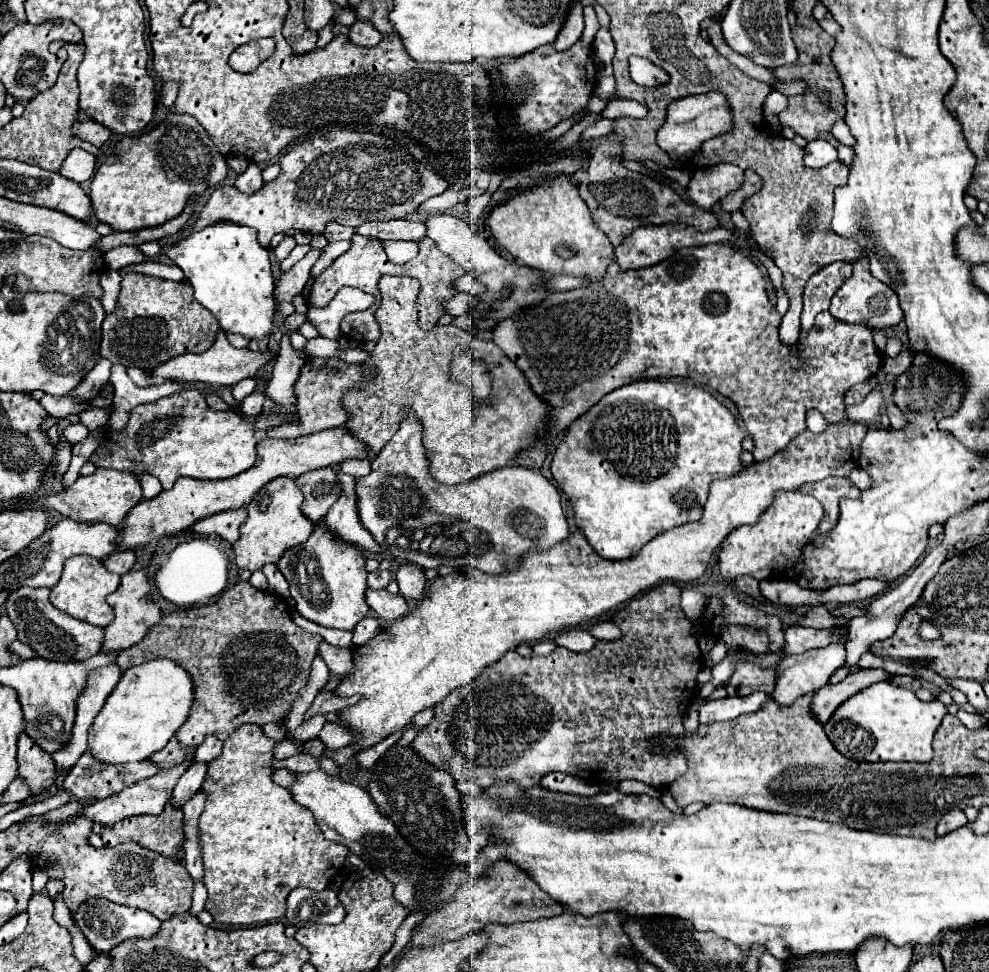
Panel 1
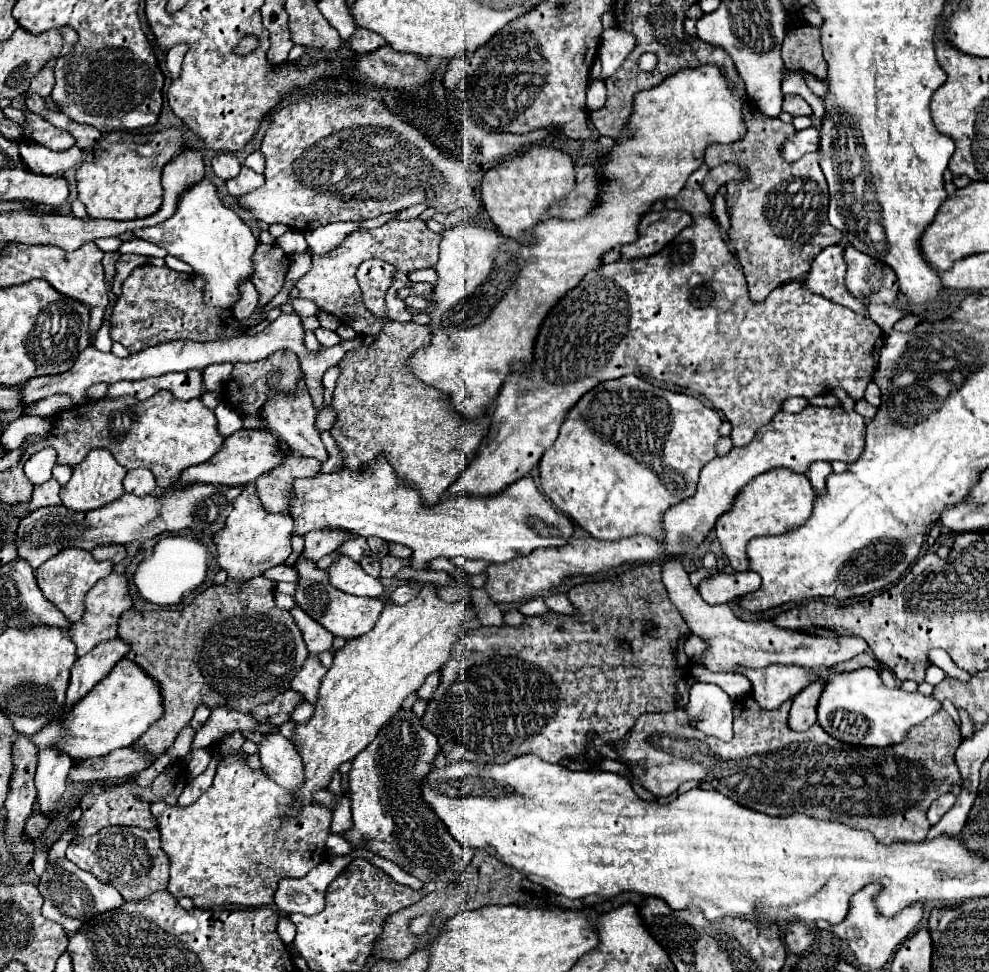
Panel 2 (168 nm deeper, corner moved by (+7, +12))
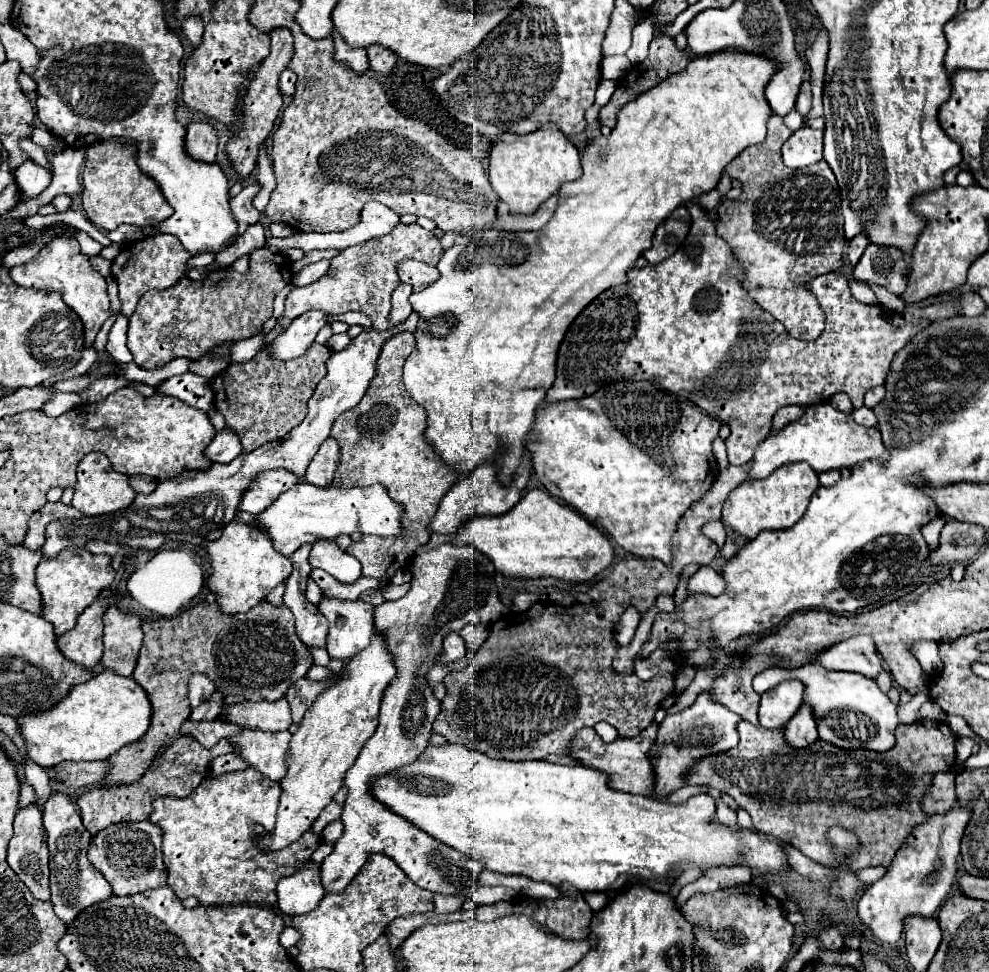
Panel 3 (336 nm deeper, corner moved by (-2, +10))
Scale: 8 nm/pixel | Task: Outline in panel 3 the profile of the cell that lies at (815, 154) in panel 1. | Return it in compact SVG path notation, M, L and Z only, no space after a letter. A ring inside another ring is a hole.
M803 126L783 144L783 162L789 168L805 168L823 158L823 130Z

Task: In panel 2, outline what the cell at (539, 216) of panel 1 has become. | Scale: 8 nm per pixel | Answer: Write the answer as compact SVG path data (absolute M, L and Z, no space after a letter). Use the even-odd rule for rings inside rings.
M532 144L524 152L504 156L482 178L482 202L490 220L504 236L528 242L530 228L548 218L548 206L574 190L572 156L550 146Z

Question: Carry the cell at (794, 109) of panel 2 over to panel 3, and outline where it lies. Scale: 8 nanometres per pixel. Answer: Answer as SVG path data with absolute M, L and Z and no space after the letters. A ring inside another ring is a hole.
M805 80L801 84L799 94L797 96L797 102L795 102L795 110L801 114L801 116L807 116L809 110L812 107L812 92L811 84Z

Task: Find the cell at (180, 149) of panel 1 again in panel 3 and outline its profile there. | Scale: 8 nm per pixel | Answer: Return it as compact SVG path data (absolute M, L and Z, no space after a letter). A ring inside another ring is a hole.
M101 140L91 144L85 156L83 210L95 226L109 232L121 224L153 226L173 214L159 184L137 166L137 146L133 142Z

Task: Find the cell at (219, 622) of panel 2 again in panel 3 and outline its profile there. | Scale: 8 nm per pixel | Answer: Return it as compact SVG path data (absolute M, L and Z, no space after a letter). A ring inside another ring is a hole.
M267 600L259 602L245 614L225 614L217 602L211 602L211 604L199 602L193 608L173 618L159 618L153 622L143 620L141 630L145 634L145 640L143 640L143 648L141 648L133 678L147 690L151 704L155 708L155 714L151 720L151 730L147 730L147 734L139 742L119 750L119 754L113 754L109 758L109 762L113 764L113 770L111 770L111 778L107 778L105 784L131 784L139 780L143 772L149 770L153 758L165 748L165 744L171 738L179 736L183 722L191 714L187 692L189 692L189 678L193 674L205 674L207 678L211 678L215 688L223 692L225 696L241 696L251 702L261 702L261 700L275 702L283 698L287 688L293 686L297 680L301 680L307 674L307 670L313 666L313 656L309 648L299 640L295 632L291 610L287 606L273 606Z

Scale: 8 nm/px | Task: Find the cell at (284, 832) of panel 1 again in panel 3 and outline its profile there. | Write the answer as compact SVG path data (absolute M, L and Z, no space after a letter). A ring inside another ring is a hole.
M247 768L237 770L229 774L221 774L217 778L205 778L201 786L193 790L187 798L157 798L153 802L153 814L151 822L159 824L163 828L163 862L169 872L167 884L173 888L173 892L185 900L189 896L195 896L203 906L219 906L219 904L275 904L277 894L275 886L281 878L295 874L301 870L303 864L311 864L313 852L321 846L321 836L315 834L311 828L293 844L279 852L263 852L253 842L253 826L255 824L275 824L275 814L279 806L281 796L281 784L265 778L259 774L259 770Z

